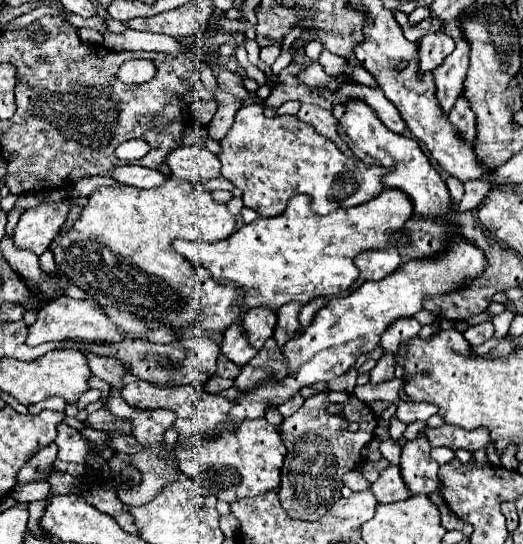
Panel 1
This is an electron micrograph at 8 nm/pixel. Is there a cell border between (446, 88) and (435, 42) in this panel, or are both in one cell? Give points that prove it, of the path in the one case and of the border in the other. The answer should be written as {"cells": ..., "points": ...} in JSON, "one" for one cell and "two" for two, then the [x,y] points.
{"cells":"two","points":[[432,74],[437,67],[444,64],[445,59],[453,53],[456,47],[453,39],[442,28]]}

